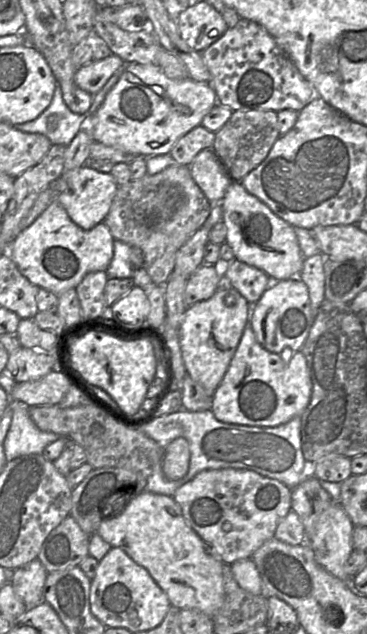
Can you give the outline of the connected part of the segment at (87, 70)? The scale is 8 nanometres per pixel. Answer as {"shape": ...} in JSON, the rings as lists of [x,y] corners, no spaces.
{"shape":[[[110,54],[102,60],[91,60],[77,69],[74,81],[80,89],[94,95],[124,64],[125,62],[114,54]]]}

